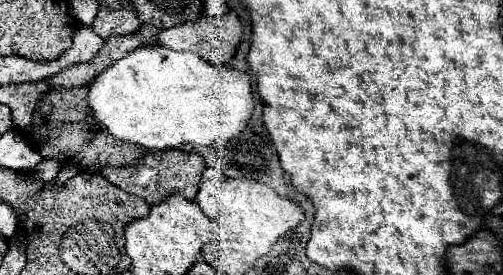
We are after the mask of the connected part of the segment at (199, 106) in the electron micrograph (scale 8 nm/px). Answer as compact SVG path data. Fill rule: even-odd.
M139 46L135 50L131 50L127 56L123 56L121 60L117 60L115 64L111 64L107 70L103 70L101 74L97 74L93 78L91 84L87 84L87 106L91 110L91 116L101 122L115 138L123 140L123 142L129 142L129 144L137 144L141 148L147 148L151 152L157 152L157 150L167 150L167 148L183 148L183 144L191 144L193 148L199 148L199 146L211 146L211 144L219 144L223 146L225 142L229 142L231 138L239 136L241 130L245 128L247 120L251 118L251 112L253 112L253 88L251 88L251 78L249 74L243 74L243 72L237 72L233 68L227 68L227 66L211 66L207 64L205 60L201 60L197 54L193 52L175 52L175 50L169 50L165 46Z

